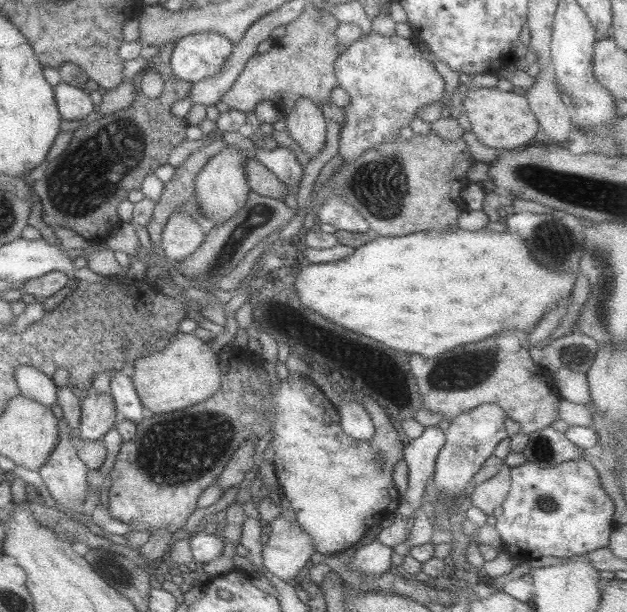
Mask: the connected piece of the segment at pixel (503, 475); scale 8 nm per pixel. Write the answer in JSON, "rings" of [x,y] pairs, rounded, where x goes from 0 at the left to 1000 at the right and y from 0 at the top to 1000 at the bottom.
{"rings":[[[804,758],[802,766],[772,789],[761,791],[753,806],[753,825],[762,827],[775,842],[783,842],[791,827],[801,827],[815,792],[815,765]]]}

